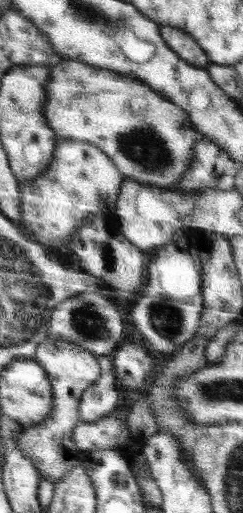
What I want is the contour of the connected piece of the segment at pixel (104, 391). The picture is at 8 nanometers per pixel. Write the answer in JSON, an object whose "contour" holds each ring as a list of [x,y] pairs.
{"contour":[[[100,355],[98,363],[101,369],[100,378],[91,383],[91,387],[83,392],[79,402],[79,422],[93,424],[103,416],[120,410],[119,392],[117,392],[117,376],[114,364],[109,355]]]}

